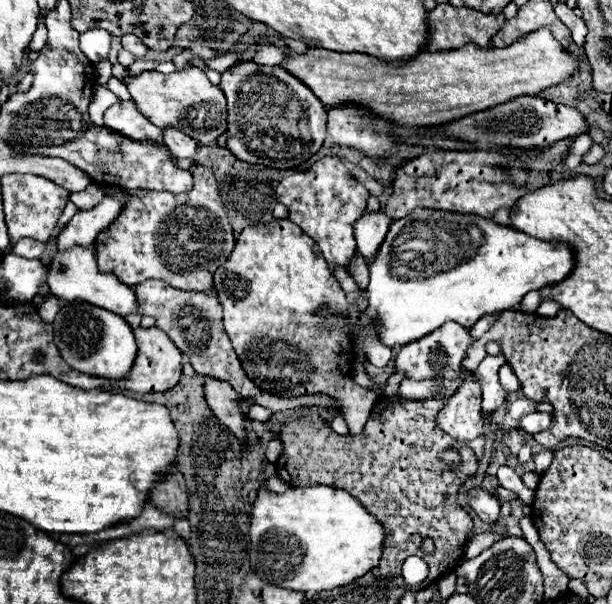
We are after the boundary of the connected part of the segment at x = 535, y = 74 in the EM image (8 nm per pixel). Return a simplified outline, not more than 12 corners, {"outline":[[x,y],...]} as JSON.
{"outline":[[540,29],[410,61],[312,47],[326,107],[428,127],[534,95],[578,61]]}

